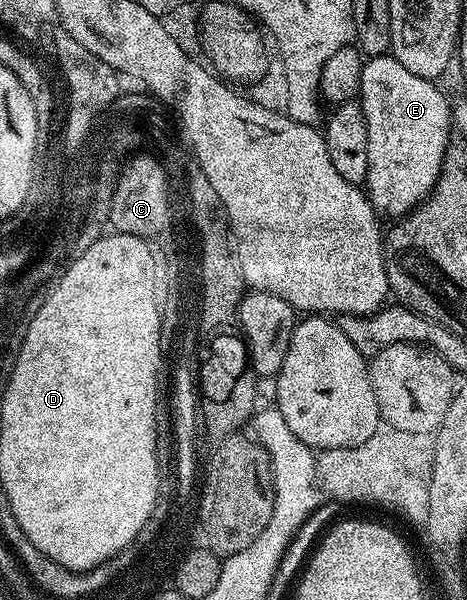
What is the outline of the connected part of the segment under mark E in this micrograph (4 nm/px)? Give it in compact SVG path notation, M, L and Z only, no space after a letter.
M391 55L371 57L363 67L359 104L367 119L367 179L364 188L378 214L385 213L392 219L400 219L417 208L428 197L441 174L445 150L451 144L451 124L448 99L437 81L428 81L419 75L411 75L403 63Z

